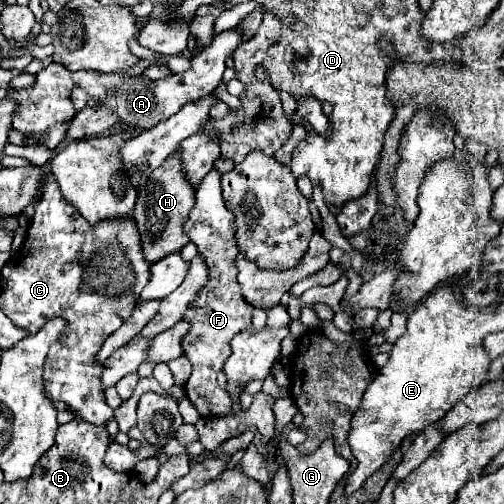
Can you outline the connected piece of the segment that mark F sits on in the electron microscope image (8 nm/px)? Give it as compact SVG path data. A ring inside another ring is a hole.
M211 170L203 180L201 186L195 190L195 206L189 214L189 220L185 222L185 234L189 236L189 242L193 242L199 250L199 254L205 258L205 264L209 268L209 282L203 290L197 292L197 298L189 302L189 312L185 318L191 322L189 332L181 340L183 356L193 366L191 378L185 384L187 398L197 408L201 416L225 416L231 412L231 398L225 390L219 388L217 374L223 370L225 360L229 358L229 342L235 334L241 330L247 330L251 324L251 312L253 306L249 306L239 292L237 282L237 244L235 244L235 218L227 210L223 196L221 196L221 174L217 170Z

